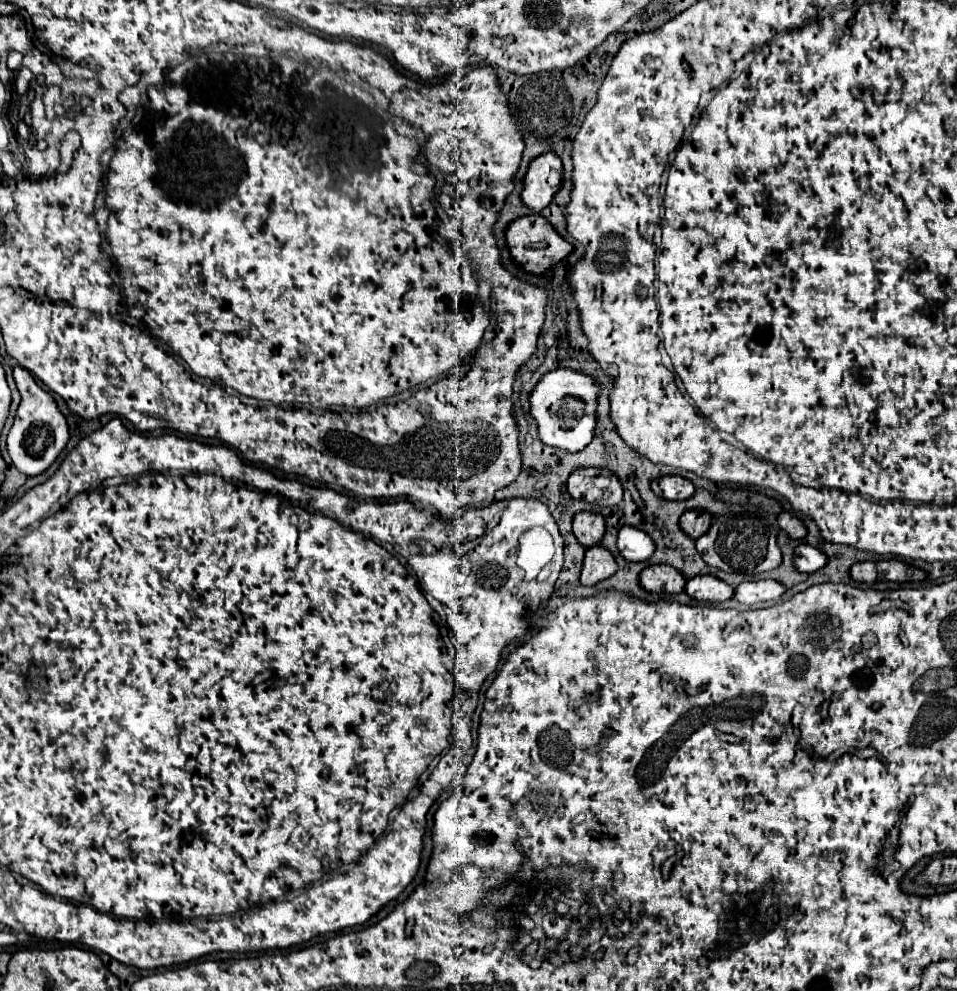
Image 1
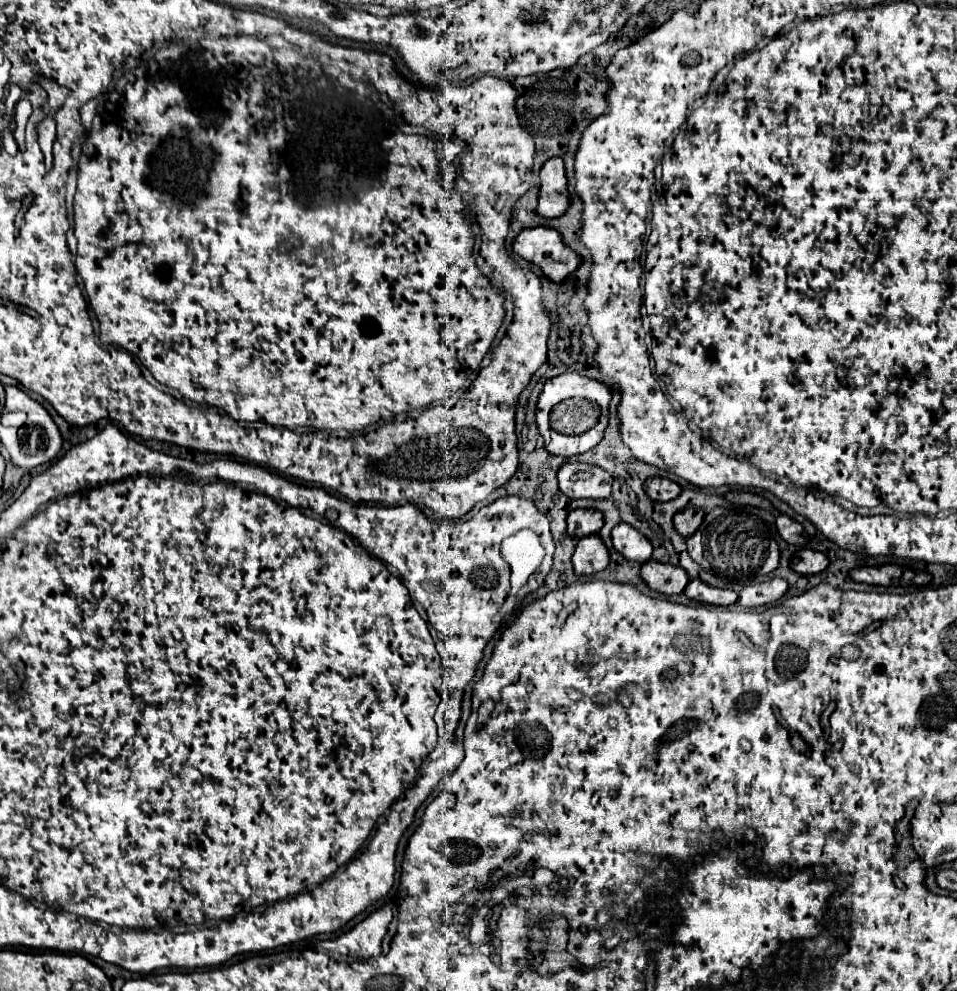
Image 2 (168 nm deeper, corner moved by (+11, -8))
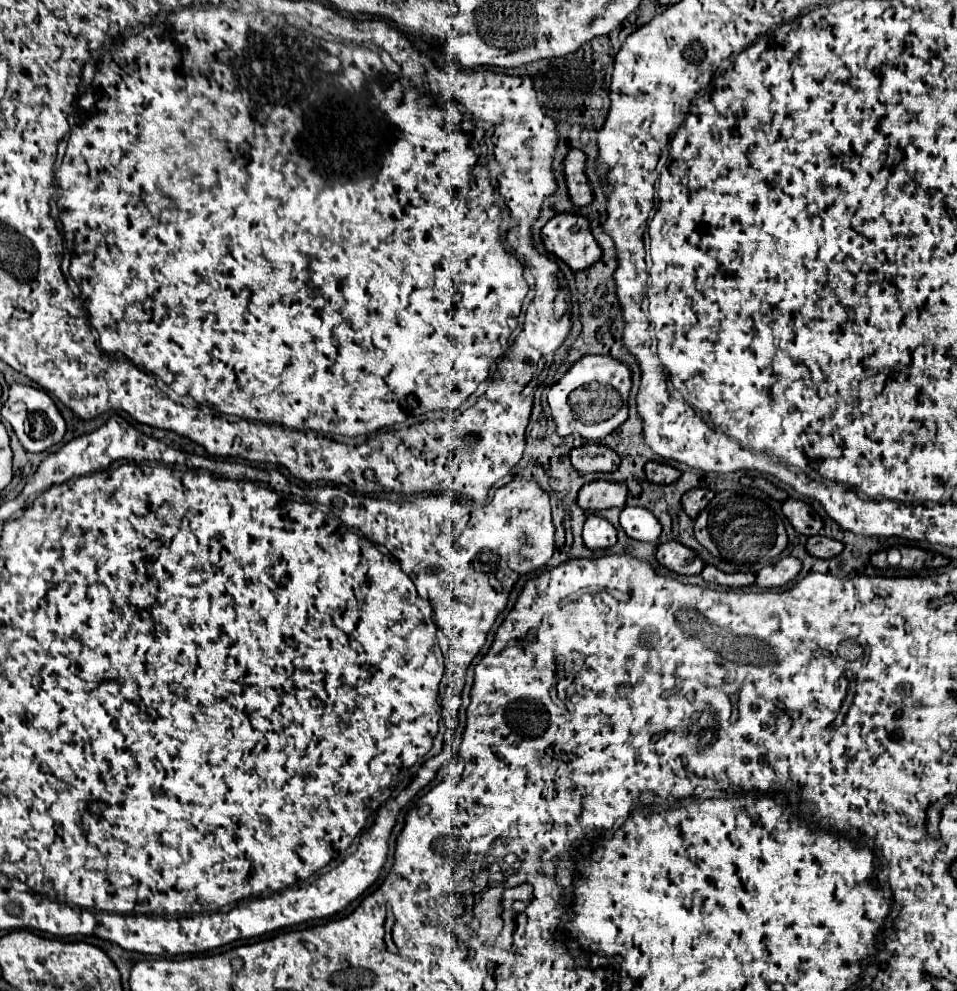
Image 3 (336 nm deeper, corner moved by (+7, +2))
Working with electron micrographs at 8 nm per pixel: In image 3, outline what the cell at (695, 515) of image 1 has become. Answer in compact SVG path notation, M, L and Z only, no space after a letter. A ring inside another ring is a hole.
M691 489L691 491L687 491L685 495L683 495L683 499L681 499L681 505L683 505L683 511L691 517L691 519L695 519L697 515L699 515L699 511L703 509L703 507L707 507L709 505L709 501L715 497L715 491L711 491L711 489Z

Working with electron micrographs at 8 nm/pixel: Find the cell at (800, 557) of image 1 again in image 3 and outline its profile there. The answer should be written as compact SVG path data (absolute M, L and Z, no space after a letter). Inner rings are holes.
M813 535L807 541L807 551L819 559L831 559L843 551L843 543L823 537L823 535Z

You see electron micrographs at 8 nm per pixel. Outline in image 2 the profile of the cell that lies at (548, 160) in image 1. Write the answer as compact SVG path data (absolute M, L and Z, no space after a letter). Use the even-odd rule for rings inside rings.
M553 157L543 163L539 171L539 199L537 215L541 217L559 217L569 207L567 197L567 179L561 157Z

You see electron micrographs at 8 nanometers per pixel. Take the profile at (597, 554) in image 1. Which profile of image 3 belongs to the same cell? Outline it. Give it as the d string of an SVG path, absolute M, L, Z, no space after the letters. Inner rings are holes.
M591 515L585 521L583 541L589 549L607 549L617 543L617 531L607 519Z

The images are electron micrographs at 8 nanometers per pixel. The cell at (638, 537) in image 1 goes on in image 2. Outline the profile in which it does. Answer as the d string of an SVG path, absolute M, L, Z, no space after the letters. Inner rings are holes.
M619 523L613 533L611 533L611 541L613 547L619 555L623 555L629 561L637 561L637 563L645 563L651 559L653 547L649 543L649 539L645 535L641 535L639 531L635 531L631 525L627 523Z

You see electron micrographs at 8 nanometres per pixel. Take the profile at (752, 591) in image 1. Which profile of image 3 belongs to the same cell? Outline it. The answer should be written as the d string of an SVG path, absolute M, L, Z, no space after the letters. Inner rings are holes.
M791 557L791 559L779 559L773 565L763 567L757 573L757 585L759 587L781 587L785 583L789 583L791 579L797 577L797 573L801 571L801 561Z

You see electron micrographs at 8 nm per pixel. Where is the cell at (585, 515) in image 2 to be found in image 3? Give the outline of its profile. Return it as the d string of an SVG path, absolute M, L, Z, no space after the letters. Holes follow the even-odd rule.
M591 481L579 491L579 507L583 509L609 509L623 507L627 499L627 485L609 481Z

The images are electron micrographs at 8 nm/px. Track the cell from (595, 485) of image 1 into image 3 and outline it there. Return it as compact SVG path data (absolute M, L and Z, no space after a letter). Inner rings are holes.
M585 443L571 449L571 463L579 473L609 473L621 463L619 455L601 443Z

